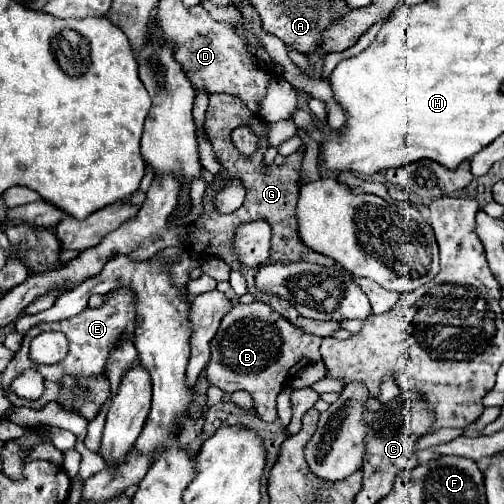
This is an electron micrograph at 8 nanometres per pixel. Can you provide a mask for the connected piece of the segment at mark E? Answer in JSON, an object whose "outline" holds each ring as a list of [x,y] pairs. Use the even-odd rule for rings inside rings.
{"outline":[[[118,286],[116,290],[108,292],[104,296],[104,304],[100,308],[86,308],[84,312],[68,318],[68,320],[60,320],[60,322],[50,322],[50,324],[38,324],[36,328],[32,328],[28,334],[24,334],[22,346],[18,350],[18,354],[14,354],[12,362],[6,366],[4,374],[2,374],[2,384],[6,390],[10,390],[10,384],[24,372],[24,370],[36,370],[44,376],[44,394],[38,400],[26,400],[26,398],[18,398],[16,394],[8,394],[10,402],[14,406],[28,406],[34,410],[44,408],[48,402],[58,400],[64,392],[64,386],[58,382],[64,376],[78,376],[78,378],[88,378],[88,380],[96,380],[102,378],[106,374],[106,362],[110,352],[122,344],[122,342],[134,342],[134,330],[136,330],[136,296],[132,296],[132,290],[126,286]],[[48,330],[58,330],[68,338],[68,346],[70,352],[66,356],[66,360],[62,360],[60,364],[52,364],[52,366],[40,366],[34,364],[28,358],[28,348],[32,338],[36,338],[42,332]]]}

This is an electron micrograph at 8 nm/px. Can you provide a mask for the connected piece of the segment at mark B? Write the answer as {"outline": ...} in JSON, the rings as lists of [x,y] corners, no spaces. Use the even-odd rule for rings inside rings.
{"outline":[[[236,304],[222,318],[218,334],[212,340],[212,358],[206,366],[210,384],[224,392],[246,390],[250,392],[256,412],[262,420],[276,420],[276,396],[286,380],[308,364],[320,360],[320,338],[300,332],[284,316],[274,312],[268,304]]]}

